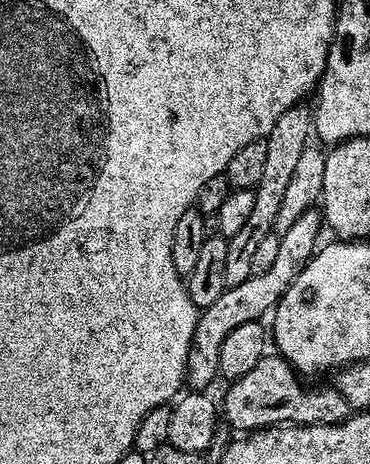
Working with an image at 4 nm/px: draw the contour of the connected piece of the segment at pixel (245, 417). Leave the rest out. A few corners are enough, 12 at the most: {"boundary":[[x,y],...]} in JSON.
{"boundary":[[265,353],[222,398],[233,431],[325,426],[350,417],[335,385],[304,390]]}

